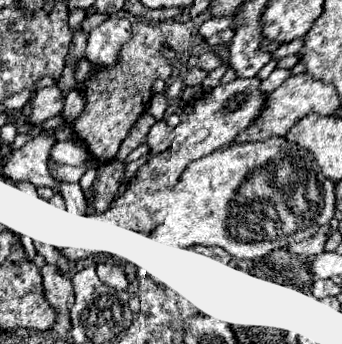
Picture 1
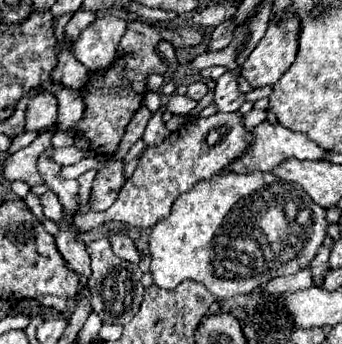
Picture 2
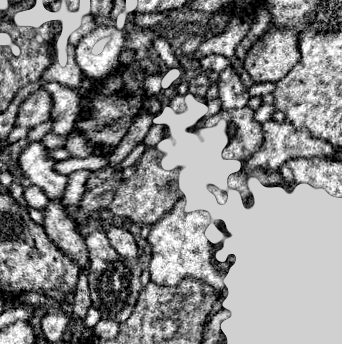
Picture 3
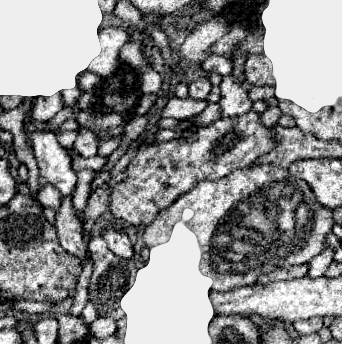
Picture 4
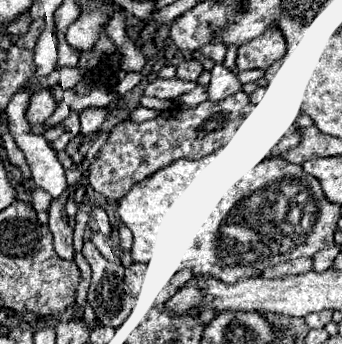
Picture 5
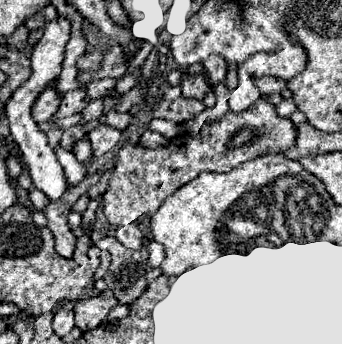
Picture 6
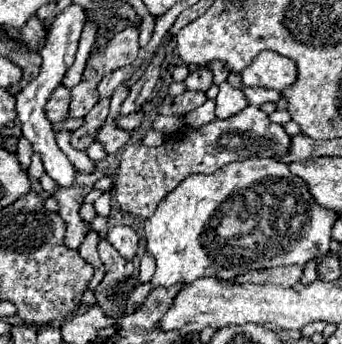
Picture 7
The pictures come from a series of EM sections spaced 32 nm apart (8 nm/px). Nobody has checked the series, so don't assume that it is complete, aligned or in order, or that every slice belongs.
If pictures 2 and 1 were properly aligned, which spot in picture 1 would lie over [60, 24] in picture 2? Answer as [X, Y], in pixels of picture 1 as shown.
[75, 21]

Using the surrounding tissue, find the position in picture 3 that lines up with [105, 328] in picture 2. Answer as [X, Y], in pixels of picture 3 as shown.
[102, 325]

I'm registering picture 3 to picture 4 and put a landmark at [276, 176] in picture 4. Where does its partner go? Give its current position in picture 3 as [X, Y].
[271, 178]

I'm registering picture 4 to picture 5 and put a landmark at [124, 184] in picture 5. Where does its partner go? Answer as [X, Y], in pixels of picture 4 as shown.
[147, 208]

